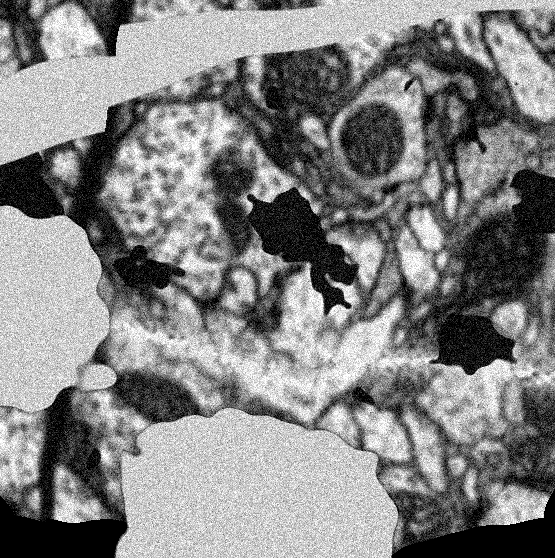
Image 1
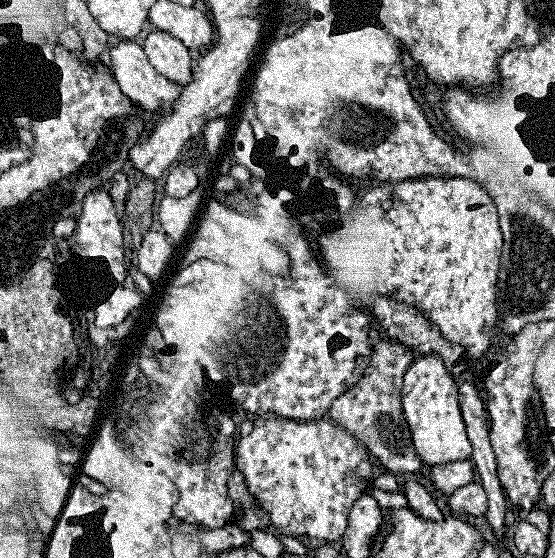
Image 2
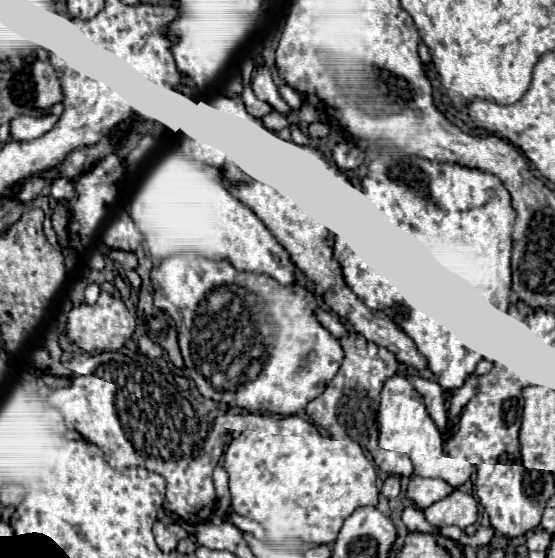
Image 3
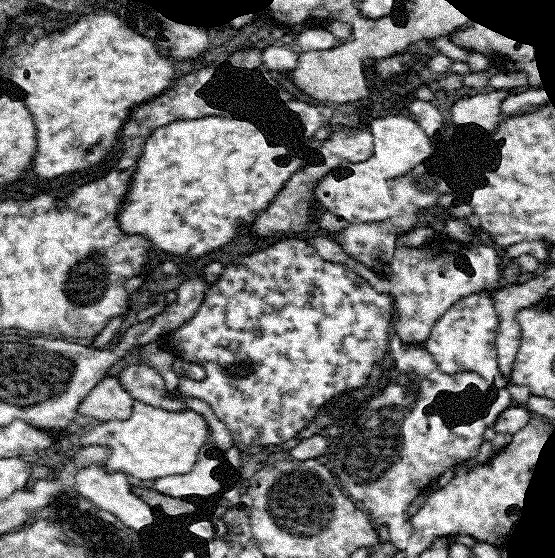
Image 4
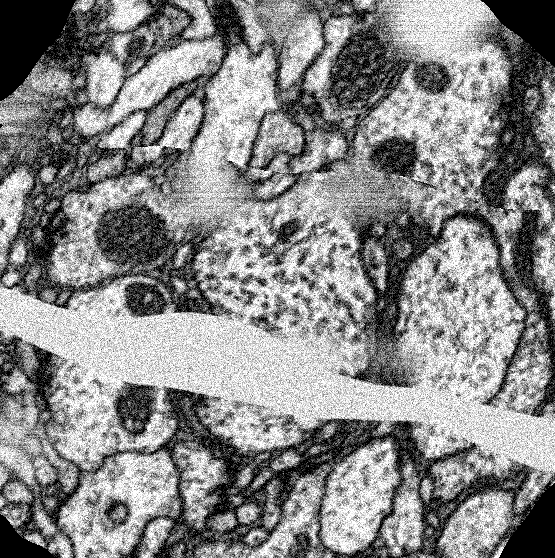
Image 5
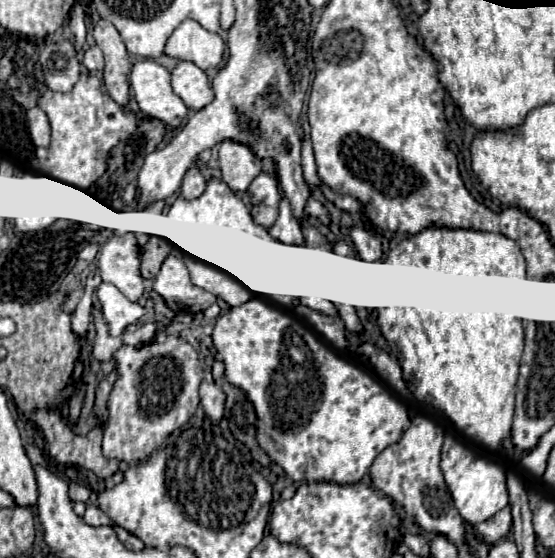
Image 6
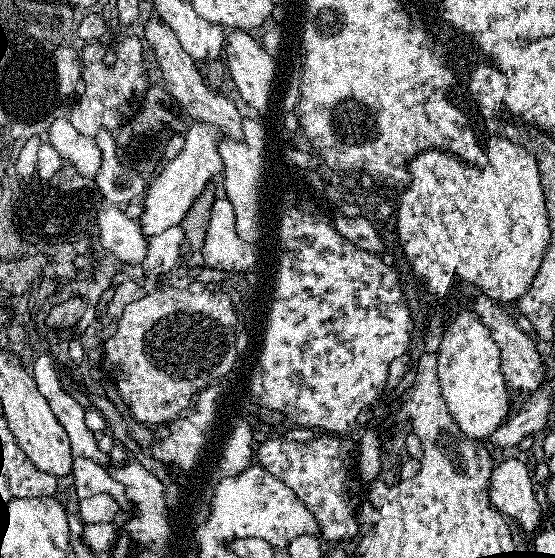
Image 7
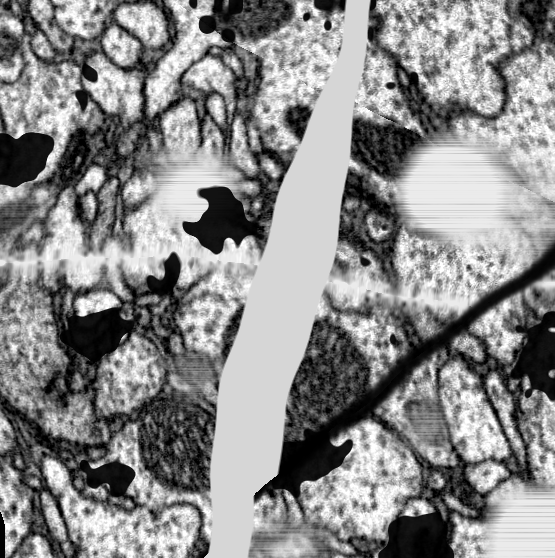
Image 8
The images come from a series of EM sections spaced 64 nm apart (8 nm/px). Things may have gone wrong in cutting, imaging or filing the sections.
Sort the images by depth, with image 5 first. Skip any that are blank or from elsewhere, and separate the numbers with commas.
5, 7, 4, 1, 6, 2, 8, 3

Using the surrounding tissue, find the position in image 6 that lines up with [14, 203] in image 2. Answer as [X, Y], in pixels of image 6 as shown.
[41, 228]

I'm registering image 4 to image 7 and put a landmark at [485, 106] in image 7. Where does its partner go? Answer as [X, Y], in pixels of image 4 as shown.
[65, 168]

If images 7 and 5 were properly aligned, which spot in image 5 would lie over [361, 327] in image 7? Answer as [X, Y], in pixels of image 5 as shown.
[322, 329]

